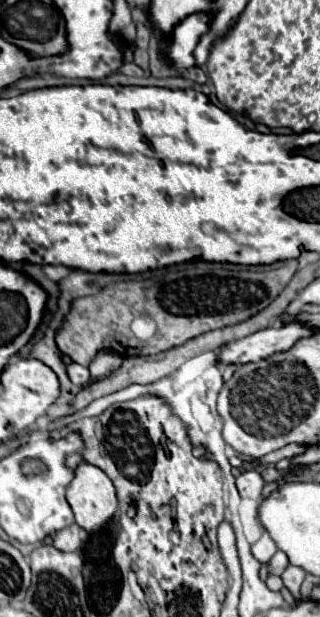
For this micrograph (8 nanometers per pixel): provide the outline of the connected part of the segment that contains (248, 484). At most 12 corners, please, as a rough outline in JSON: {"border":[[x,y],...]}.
{"border":[[259,471],[237,477],[241,497],[259,501],[265,479]]}

